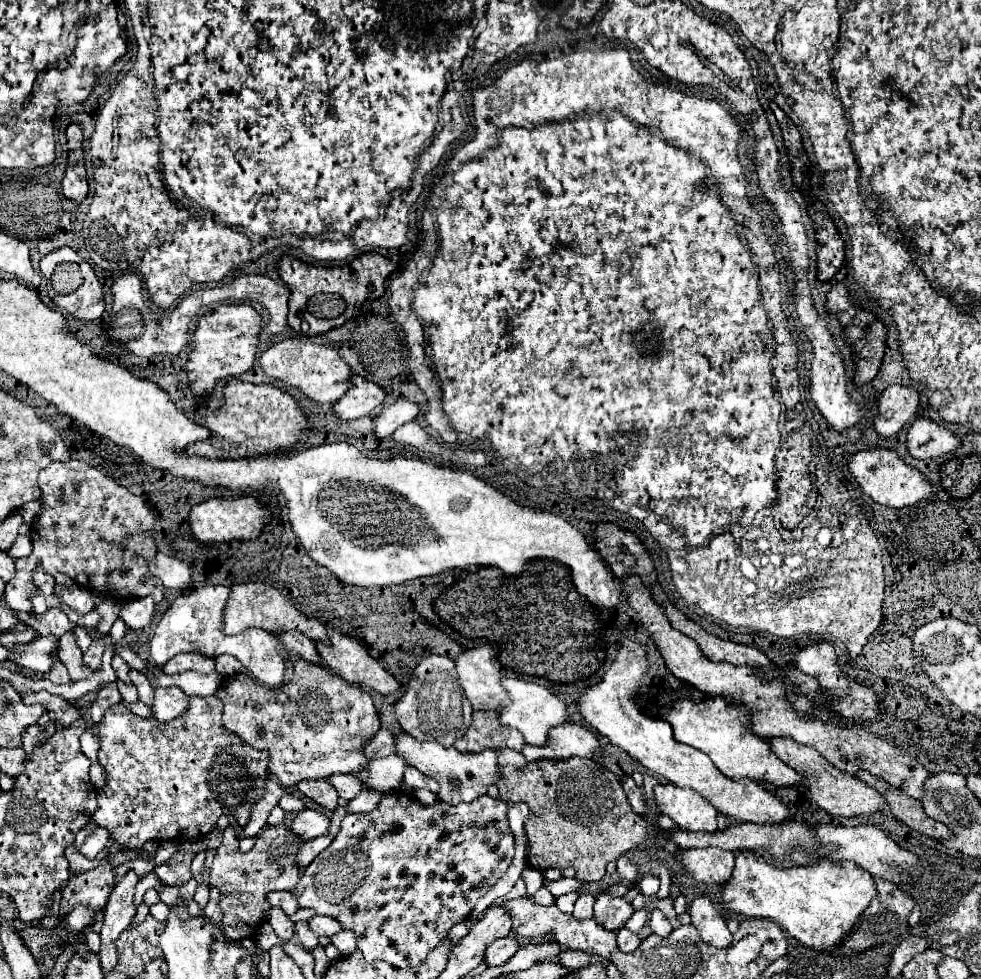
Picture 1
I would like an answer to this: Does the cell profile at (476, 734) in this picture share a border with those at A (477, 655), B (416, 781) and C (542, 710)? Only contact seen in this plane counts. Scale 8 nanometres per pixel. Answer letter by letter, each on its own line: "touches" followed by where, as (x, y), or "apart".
A: touches (485, 709)
B: apart
C: touches (510, 727)

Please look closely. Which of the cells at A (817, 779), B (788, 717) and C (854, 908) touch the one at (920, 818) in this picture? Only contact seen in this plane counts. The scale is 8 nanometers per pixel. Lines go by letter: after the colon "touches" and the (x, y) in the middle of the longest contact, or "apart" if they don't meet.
A: touches (874, 788)
B: touches (887, 783)
C: apart

